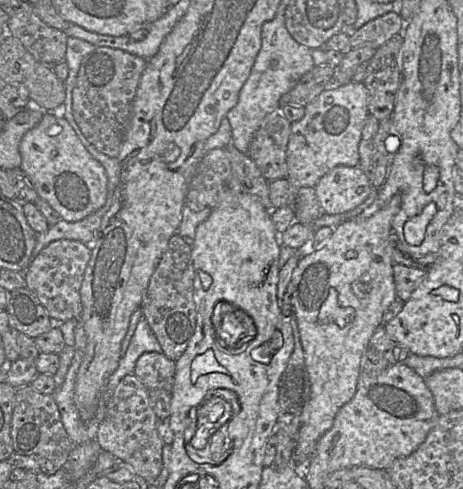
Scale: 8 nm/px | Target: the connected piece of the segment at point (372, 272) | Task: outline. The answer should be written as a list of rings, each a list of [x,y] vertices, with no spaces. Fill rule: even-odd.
[[[396,194],[380,208],[375,208],[370,213],[362,213],[338,225],[323,245],[308,249],[293,270],[287,290],[292,311],[296,317],[305,367],[311,384],[308,419],[299,429],[293,453],[293,463],[298,467],[304,467],[308,463],[318,440],[331,428],[339,409],[355,395],[362,356],[369,347],[370,339],[376,329],[384,325],[383,314],[397,298],[390,237],[393,233],[392,221],[400,210],[401,202],[401,194]],[[332,288],[337,291],[339,306],[354,310],[352,318],[344,326],[339,326],[335,322],[324,322],[327,319],[321,319],[319,316],[322,304]]]

